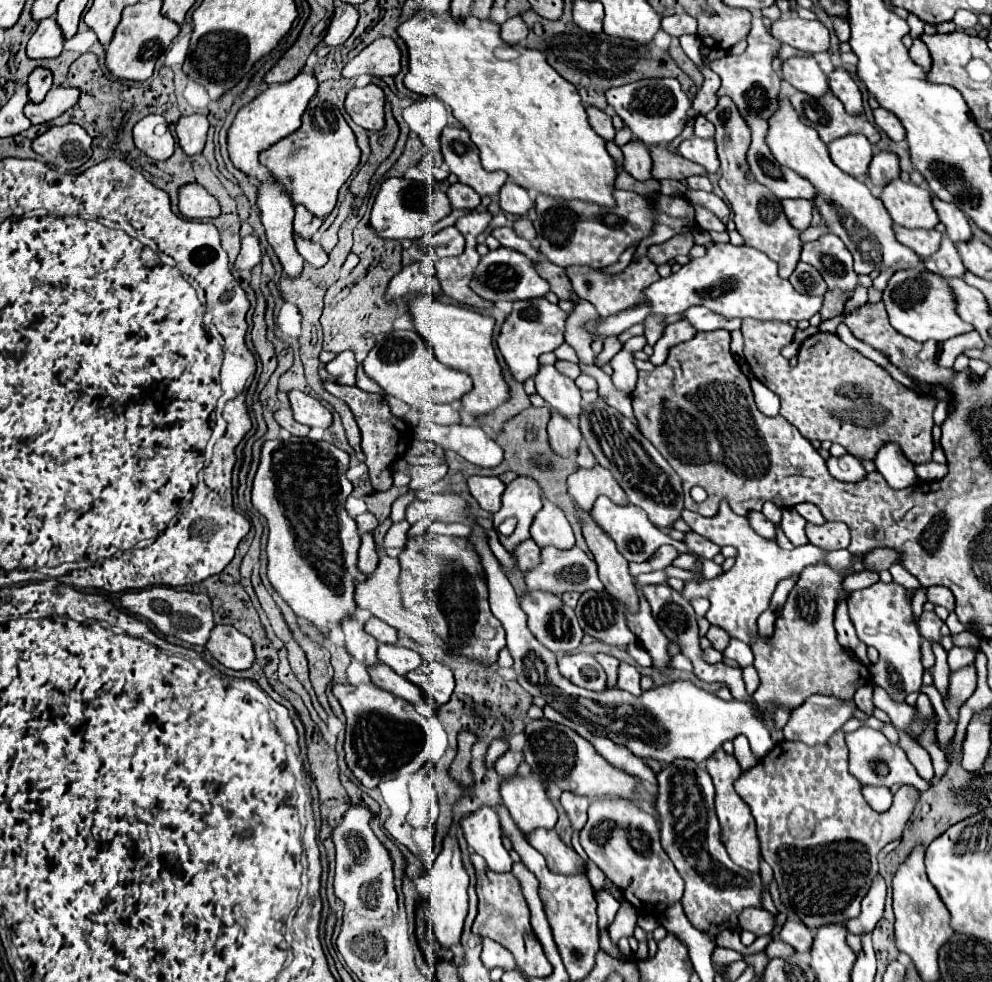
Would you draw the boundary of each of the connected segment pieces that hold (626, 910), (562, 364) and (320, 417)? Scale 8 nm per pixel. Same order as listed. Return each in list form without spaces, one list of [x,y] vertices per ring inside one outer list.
[[[623,904],[615,916],[614,921],[608,928],[611,942],[615,944],[623,936],[633,936],[633,928],[637,922],[637,910],[631,904]]]
[[[557,360],[557,362],[555,362],[555,368],[557,368],[561,374],[565,374],[565,376],[569,376],[569,378],[573,378],[573,380],[581,374],[581,370],[579,370],[577,364],[565,362],[565,360]]]
[[[291,390],[289,392],[289,400],[291,400],[291,410],[297,422],[309,426],[309,428],[329,428],[331,426],[331,412],[313,396],[299,392],[299,390]]]

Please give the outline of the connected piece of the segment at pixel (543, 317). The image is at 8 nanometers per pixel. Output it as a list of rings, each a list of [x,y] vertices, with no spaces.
[[[547,298],[513,302],[513,312],[501,326],[497,346],[519,382],[525,382],[525,378],[537,374],[539,370],[537,358],[543,352],[553,352],[557,346],[565,342],[565,322],[567,314],[557,304],[551,304]]]

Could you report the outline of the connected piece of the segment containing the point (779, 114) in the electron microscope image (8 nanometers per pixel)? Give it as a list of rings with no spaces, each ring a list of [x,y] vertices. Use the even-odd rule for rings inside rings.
[[[779,100],[779,110],[775,112],[775,116],[769,118],[767,142],[775,160],[781,166],[795,170],[799,176],[807,178],[813,184],[813,188],[817,190],[813,206],[815,210],[819,210],[829,232],[839,236],[847,246],[847,250],[851,252],[857,274],[869,274],[873,270],[887,270],[887,268],[927,270],[923,268],[923,260],[911,248],[897,242],[893,220],[885,212],[883,202],[875,194],[871,194],[871,190],[863,182],[845,174],[831,162],[827,144],[819,138],[819,134],[813,128],[805,126],[799,120],[789,100]]]

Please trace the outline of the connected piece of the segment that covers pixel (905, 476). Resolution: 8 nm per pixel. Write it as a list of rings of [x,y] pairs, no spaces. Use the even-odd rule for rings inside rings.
[[[887,442],[875,454],[875,468],[891,488],[909,488],[917,482],[913,464],[903,456],[899,444]]]

